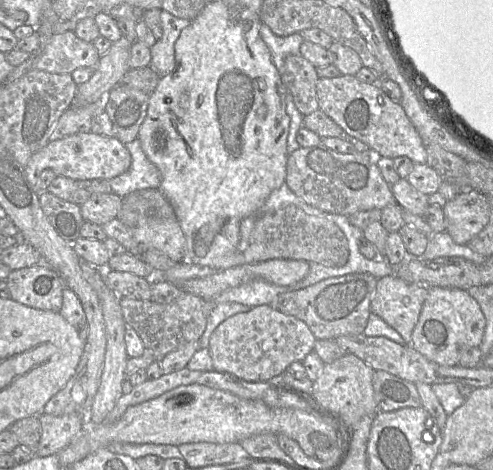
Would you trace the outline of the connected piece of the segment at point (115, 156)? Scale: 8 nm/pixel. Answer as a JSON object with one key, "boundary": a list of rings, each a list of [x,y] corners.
{"boundary":[[[77,133],[63,139],[49,142],[44,148],[33,154],[25,171],[27,180],[34,189],[41,172],[53,170],[58,176],[74,181],[111,180],[126,172],[131,165],[131,154],[116,137],[106,137],[94,133]]]}

